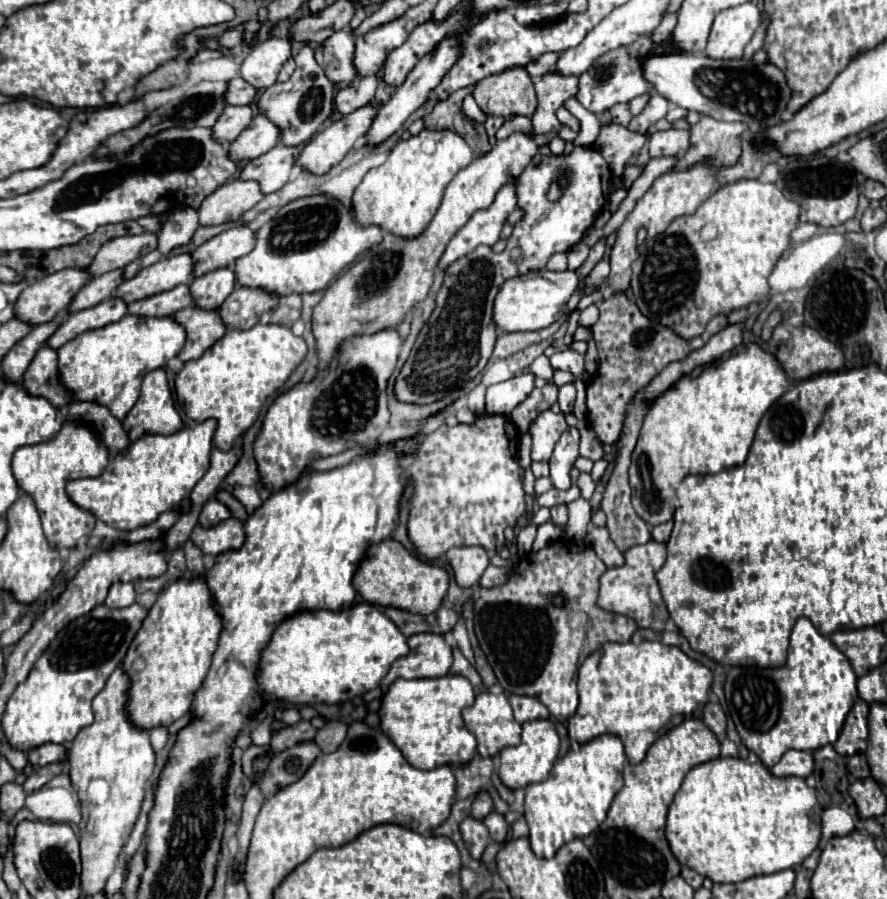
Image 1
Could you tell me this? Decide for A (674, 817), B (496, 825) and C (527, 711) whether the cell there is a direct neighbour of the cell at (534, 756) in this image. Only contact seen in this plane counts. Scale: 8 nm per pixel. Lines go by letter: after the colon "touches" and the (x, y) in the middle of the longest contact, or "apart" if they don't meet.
A: apart
B: apart
C: touches (536, 719)

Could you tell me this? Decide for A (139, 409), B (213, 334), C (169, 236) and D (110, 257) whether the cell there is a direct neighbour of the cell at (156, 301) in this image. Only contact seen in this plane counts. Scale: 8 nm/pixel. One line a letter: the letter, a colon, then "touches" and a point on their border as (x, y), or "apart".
A: apart
B: touches (181, 309)
C: apart
D: apart

